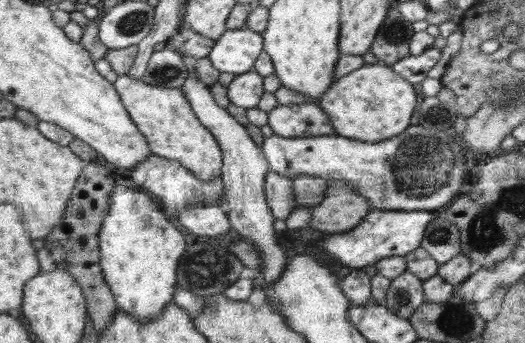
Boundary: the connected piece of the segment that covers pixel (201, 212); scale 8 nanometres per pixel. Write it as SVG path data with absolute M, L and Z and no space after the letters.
M223 202L190 207L177 213L177 218L182 227L197 236L220 237L231 229L231 220Z

